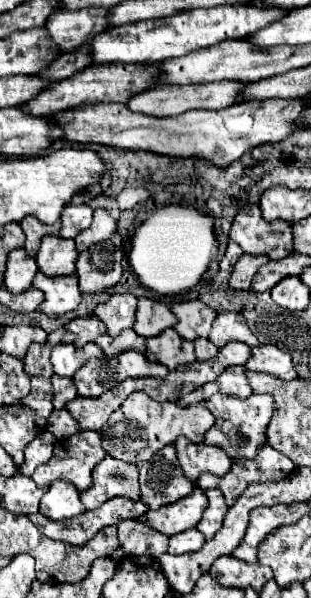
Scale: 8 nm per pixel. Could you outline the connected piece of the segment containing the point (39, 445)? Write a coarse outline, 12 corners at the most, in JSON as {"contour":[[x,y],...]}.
{"contour":[[43,431],[25,447],[25,461],[19,471],[33,471],[47,463],[53,455],[57,439]]}

